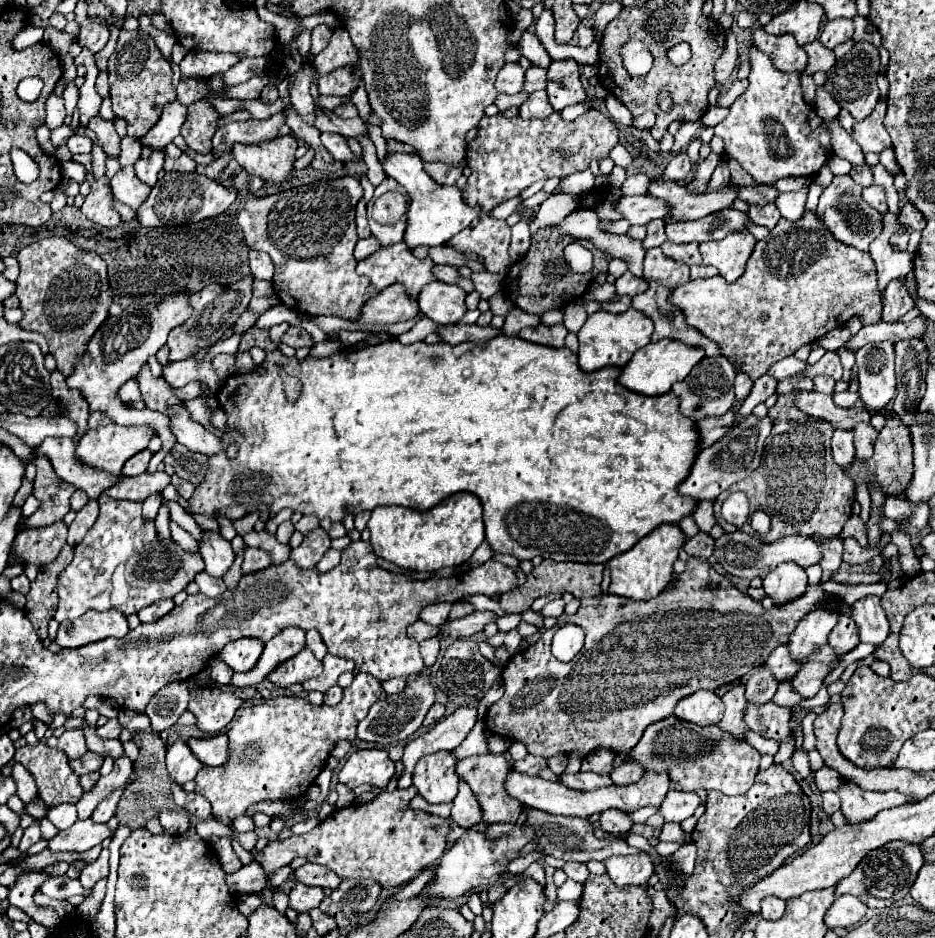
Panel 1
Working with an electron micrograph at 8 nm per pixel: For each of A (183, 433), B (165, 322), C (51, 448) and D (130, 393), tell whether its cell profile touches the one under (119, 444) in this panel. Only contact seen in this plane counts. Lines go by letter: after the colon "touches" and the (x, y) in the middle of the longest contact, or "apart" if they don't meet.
A: apart
B: touches (135, 425)
C: touches (92, 467)
D: apart

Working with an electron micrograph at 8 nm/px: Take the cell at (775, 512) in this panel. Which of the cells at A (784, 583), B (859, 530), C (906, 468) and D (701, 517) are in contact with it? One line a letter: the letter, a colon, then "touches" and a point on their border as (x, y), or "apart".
A: apart
B: touches (844, 524)
C: touches (847, 475)
D: touches (713, 512)

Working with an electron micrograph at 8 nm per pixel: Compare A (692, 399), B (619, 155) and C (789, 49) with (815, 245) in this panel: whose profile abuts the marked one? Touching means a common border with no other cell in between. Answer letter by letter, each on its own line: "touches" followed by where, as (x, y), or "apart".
A: touches (726, 357)
B: apart
C: apart

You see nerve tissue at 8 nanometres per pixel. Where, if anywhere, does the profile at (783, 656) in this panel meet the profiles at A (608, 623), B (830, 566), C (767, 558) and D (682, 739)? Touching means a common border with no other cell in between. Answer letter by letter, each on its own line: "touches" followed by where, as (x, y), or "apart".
A: touches (772, 652)
B: apart
C: apart
D: apart

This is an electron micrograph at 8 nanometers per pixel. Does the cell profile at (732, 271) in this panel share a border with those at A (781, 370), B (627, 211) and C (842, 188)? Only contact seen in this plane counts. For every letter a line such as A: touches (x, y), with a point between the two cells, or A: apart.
A: apart
B: apart
C: apart

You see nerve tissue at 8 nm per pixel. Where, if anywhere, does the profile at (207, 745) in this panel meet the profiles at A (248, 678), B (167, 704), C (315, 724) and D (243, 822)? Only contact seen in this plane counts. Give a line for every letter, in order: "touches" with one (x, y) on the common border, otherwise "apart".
A: apart
B: apart
C: touches (226, 758)
D: apart

